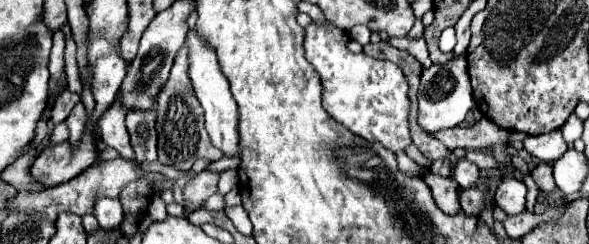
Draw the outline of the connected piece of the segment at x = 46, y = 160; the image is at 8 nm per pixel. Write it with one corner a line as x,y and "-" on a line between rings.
92,122
86,124
86,132
82,138
82,144
76,152
70,150
70,144
64,142
60,146
52,146
48,150
42,150
38,158
34,160
30,174
36,184
42,188
58,186
74,176
78,176
82,170
86,170
90,164
96,160
96,146
94,146
94,132
92,132

